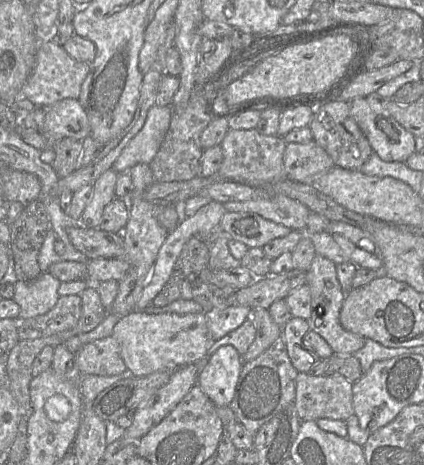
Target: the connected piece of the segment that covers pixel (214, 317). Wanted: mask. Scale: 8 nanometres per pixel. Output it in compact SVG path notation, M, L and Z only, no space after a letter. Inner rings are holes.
M240 305L206 310L204 315L211 339L218 340L235 330L251 316L251 313L251 308Z

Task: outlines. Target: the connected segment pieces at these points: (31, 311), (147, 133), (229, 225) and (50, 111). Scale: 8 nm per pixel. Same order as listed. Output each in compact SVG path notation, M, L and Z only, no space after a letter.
M48 271L31 281L17 281L14 284L14 301L19 305L18 320L43 315L50 311L59 299L61 281Z
M154 104L147 113L142 129L122 150L112 169L121 174L137 164L150 164L169 129L171 115L171 106Z
M225 212L219 226L232 239L248 248L262 248L271 240L285 237L292 231L288 227L249 212Z
M67 98L41 108L45 113L41 134L49 143L63 138L82 141L90 136L90 123L78 99Z

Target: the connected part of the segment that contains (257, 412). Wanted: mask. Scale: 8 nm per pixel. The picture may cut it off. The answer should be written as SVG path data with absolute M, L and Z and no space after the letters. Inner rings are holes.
M284 338L276 339L269 348L251 361L243 362L235 394L228 405L244 428L255 435L274 415L294 402L298 371L292 365Z

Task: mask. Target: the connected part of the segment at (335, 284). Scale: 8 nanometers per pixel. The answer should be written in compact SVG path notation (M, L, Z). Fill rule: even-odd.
M315 255L306 272L306 284L310 288L312 313L309 321L310 330L318 333L330 345L334 354L354 354L365 344L366 339L358 334L347 331L339 321L340 310L346 292L342 289L336 272L336 264L320 255Z

